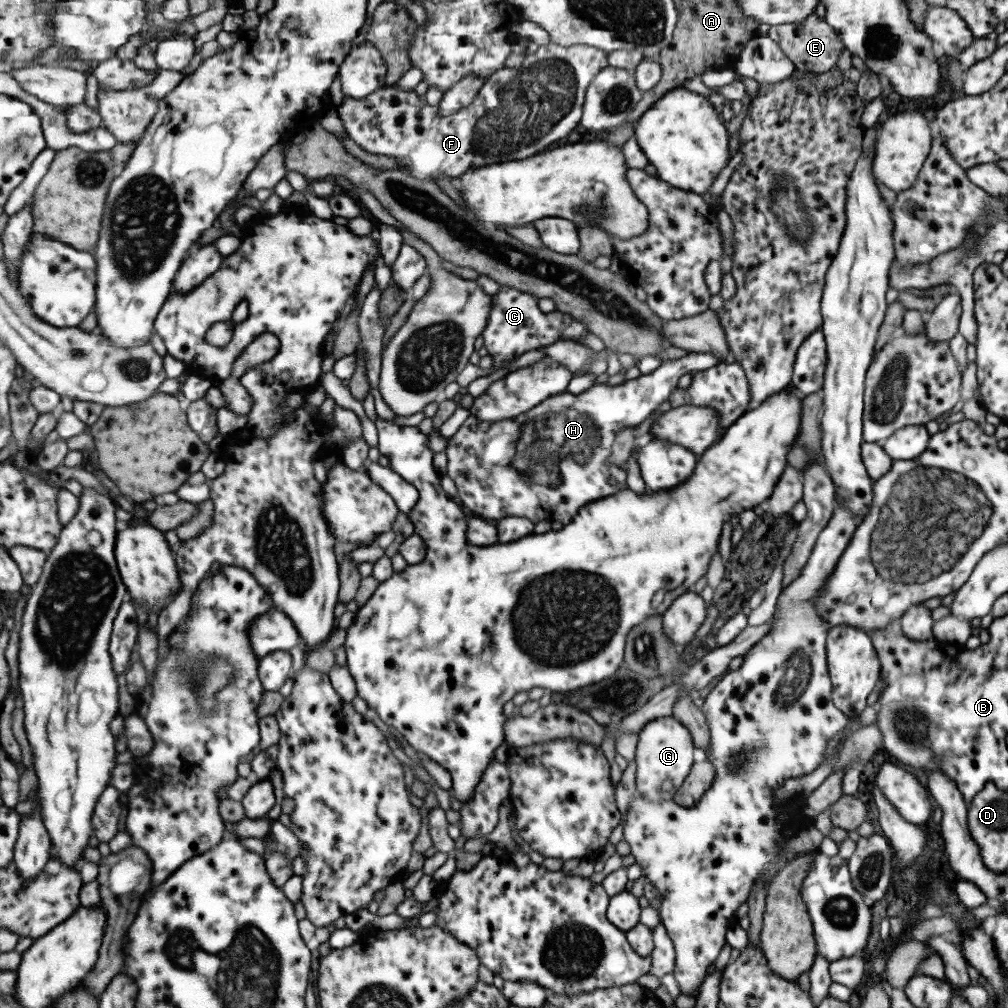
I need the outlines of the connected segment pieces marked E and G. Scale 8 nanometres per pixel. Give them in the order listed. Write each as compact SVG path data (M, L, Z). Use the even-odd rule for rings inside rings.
M815 13L795 24L770 25L767 36L777 43L796 70L804 72L822 73L835 67L837 56L844 47L838 34Z
M659 717L647 722L638 732L634 753L635 792L651 802L672 798L690 771L693 749L690 732L673 717Z

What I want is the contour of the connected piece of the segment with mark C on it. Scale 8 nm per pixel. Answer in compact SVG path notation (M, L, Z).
M500 285L499 290L491 296L491 308L483 332L480 334L483 344L491 356L492 366L504 360L517 357L528 350L549 346L557 340L572 340L585 332L586 326L569 314L557 309L553 312L539 310L538 299L524 291Z

